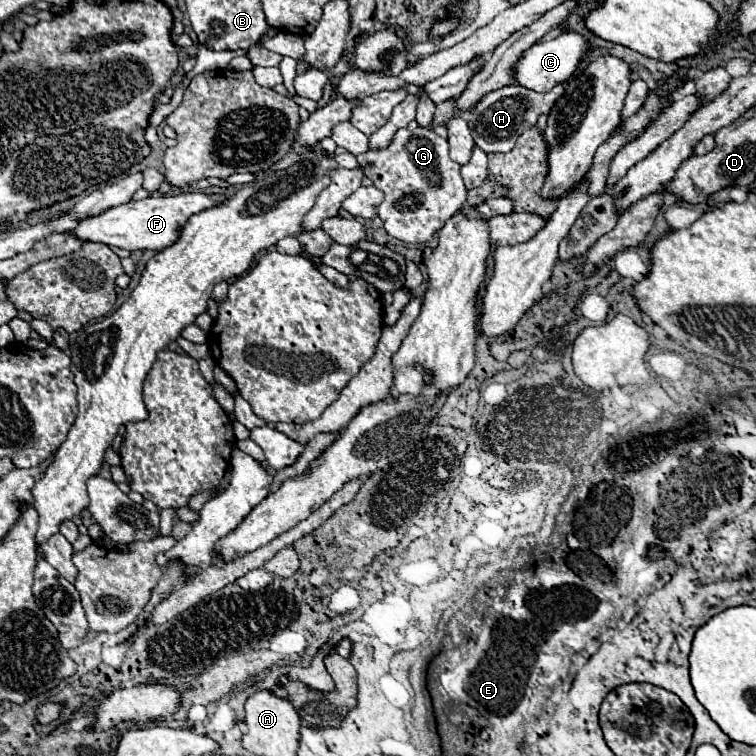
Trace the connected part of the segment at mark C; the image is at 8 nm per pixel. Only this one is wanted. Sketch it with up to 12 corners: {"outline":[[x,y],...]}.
{"outline":[[563,30],[537,42],[515,80],[547,92],[577,72],[591,52],[583,34]]}

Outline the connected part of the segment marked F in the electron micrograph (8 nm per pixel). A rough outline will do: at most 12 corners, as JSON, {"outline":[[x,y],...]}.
{"outline":[[203,192],[147,196],[85,218],[73,236],[163,250],[189,216],[219,206]]}

